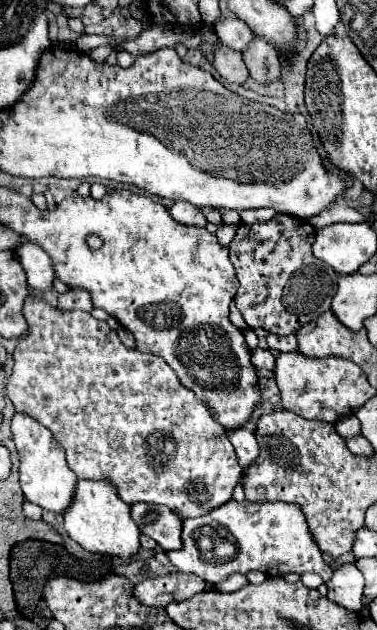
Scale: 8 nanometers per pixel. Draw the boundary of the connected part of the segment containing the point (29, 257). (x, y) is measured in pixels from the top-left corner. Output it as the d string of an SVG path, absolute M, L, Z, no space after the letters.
M26 241L22 247L18 247L18 257L22 261L22 267L26 269L28 285L40 293L50 291L56 279L50 255L38 243Z

